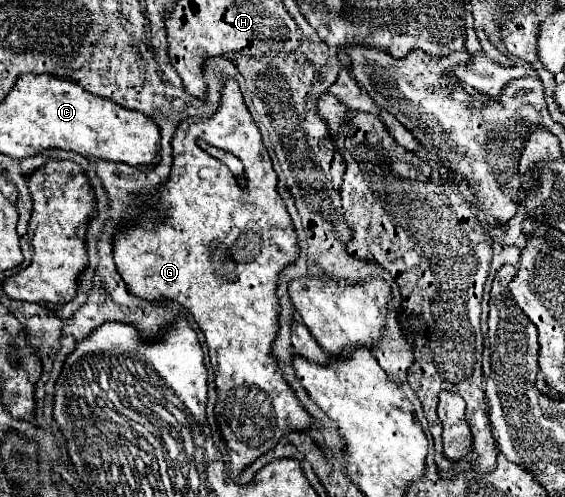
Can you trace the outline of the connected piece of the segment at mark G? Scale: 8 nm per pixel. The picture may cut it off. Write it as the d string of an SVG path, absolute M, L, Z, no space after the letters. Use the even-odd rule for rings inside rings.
M233 77L225 79L215 115L207 119L187 117L187 121L179 123L171 141L171 157L171 175L159 187L153 211L145 211L145 215L133 223L123 223L113 235L113 259L123 281L135 295L143 299L173 299L193 313L205 335L211 367L215 371L215 419L229 451L231 473L239 475L259 455L275 447L287 431L305 431L311 427L311 415L301 407L295 393L285 383L275 359L269 359L271 341L279 331L279 301L275 295L277 275L285 265L297 259L297 235L285 203L277 193L277 175L271 167L267 149L261 143L259 129L253 123ZM199 137L239 157L245 165L243 181L239 181L219 159L207 155L197 145Z

